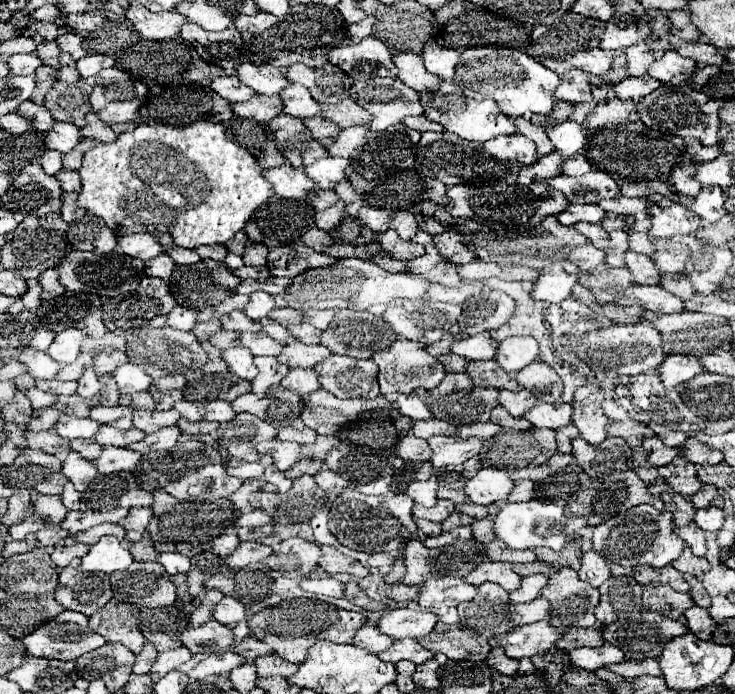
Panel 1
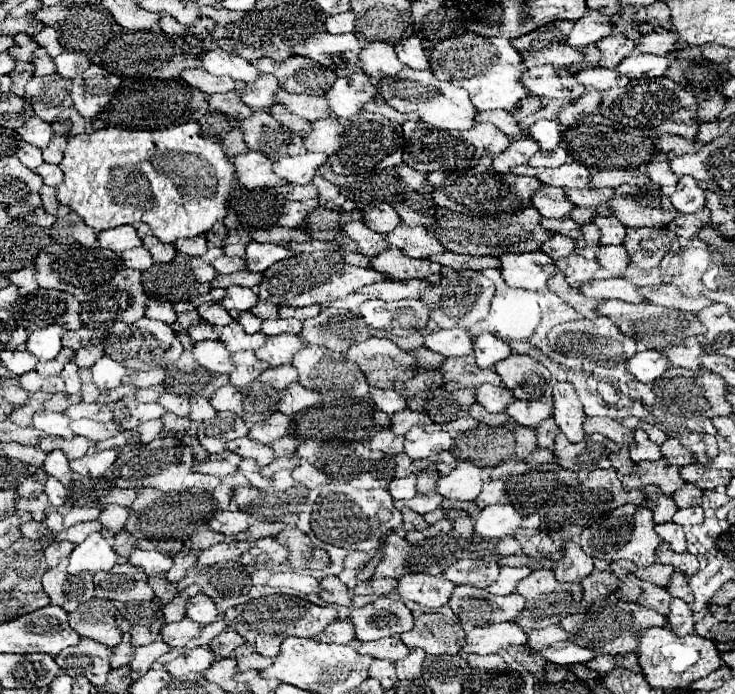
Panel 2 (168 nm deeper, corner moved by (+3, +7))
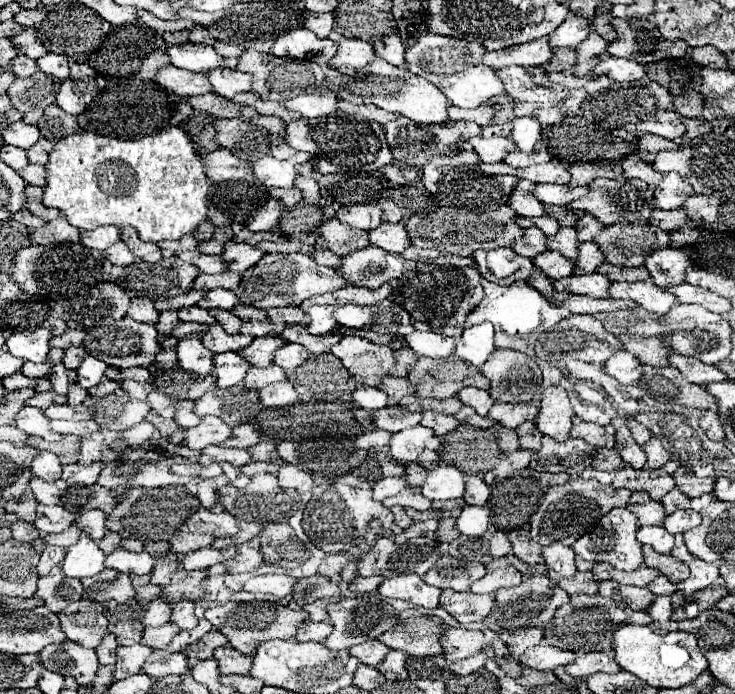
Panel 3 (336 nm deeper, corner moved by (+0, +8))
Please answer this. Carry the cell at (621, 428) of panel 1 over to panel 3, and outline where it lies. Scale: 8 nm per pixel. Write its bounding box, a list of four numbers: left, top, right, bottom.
[570,422,614,448]

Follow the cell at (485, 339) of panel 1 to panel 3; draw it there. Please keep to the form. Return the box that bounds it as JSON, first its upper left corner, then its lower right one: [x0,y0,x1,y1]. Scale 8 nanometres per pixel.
[404,332,456,358]

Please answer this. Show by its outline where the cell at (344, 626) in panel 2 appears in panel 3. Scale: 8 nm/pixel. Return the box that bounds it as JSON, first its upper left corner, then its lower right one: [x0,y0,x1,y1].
[296,622,334,642]

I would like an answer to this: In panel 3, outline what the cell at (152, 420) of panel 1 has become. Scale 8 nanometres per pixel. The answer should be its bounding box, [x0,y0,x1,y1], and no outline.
[94,390,150,430]

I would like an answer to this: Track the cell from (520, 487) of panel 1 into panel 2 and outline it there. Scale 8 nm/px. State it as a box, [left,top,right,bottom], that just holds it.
[475,481,505,507]

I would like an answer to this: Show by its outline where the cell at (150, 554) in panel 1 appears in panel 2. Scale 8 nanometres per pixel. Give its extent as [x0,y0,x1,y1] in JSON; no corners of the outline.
[113,531,137,559]

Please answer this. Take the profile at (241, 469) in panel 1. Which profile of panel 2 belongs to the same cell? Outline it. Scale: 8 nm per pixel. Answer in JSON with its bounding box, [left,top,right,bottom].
[195,453,243,477]

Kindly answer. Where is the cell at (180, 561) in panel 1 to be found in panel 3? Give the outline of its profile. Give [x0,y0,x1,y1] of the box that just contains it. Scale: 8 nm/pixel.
[106,548,156,574]

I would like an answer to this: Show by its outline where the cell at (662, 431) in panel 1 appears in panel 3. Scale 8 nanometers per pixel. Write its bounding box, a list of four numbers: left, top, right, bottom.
[628,418,652,446]

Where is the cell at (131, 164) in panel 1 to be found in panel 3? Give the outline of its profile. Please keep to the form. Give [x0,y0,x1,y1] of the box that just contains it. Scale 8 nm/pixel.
[44,116,212,242]

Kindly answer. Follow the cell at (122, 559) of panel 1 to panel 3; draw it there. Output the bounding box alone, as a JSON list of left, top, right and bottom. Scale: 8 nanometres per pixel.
[60,534,106,578]

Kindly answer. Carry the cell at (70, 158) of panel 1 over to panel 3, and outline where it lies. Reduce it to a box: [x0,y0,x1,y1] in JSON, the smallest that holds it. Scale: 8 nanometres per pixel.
[28,138,54,164]

